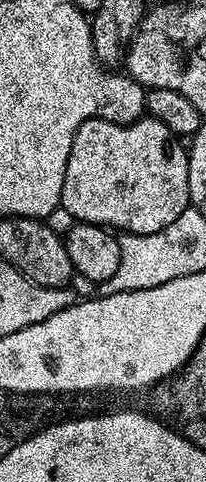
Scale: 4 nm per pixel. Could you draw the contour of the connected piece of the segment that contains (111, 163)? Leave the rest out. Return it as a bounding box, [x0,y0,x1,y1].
[60,115,189,235]

